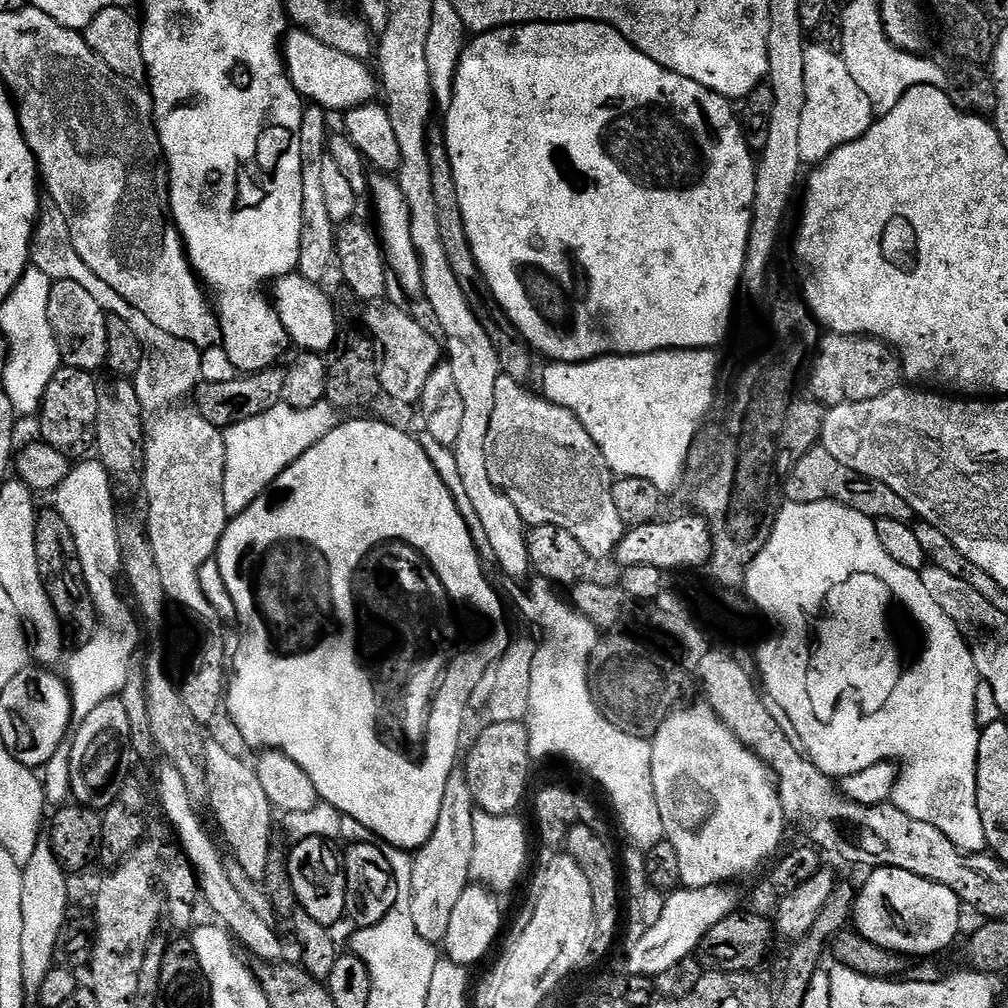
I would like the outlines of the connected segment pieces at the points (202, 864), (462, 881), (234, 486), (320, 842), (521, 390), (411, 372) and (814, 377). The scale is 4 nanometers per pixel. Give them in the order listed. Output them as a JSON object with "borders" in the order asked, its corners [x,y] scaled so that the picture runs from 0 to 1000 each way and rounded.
{"borders":[[[[162,757],[157,768],[157,794],[159,802],[172,823],[175,825],[175,835],[184,854],[189,858],[194,867],[195,880],[199,890],[203,891],[209,903],[220,913],[219,918],[241,939],[244,938],[261,955],[273,955],[281,948],[282,940],[274,927],[273,920],[260,914],[250,901],[238,891],[230,879],[222,859],[222,849],[219,849],[211,831],[206,827],[197,808],[191,798],[192,792],[188,788],[181,769],[171,758]]],[[[456,764],[444,768],[442,788],[438,788],[438,804],[435,804],[435,819],[431,819],[431,827],[427,827],[425,834],[412,842],[407,867],[407,908],[411,911],[411,923],[431,938],[442,931],[450,899],[468,873],[472,807],[464,771]]],[[[281,399],[273,401],[256,415],[244,415],[232,423],[221,426],[224,442],[224,474],[220,490],[224,494],[224,510],[227,514],[240,510],[254,495],[261,492],[308,442],[319,438],[327,427],[339,419],[339,409],[327,400],[293,405]]],[[[310,829],[308,832],[295,834],[292,839],[286,855],[286,867],[292,887],[298,897],[296,899],[299,904],[308,907],[317,918],[329,921],[336,912],[339,913],[342,910],[343,873],[338,842],[335,843],[333,841],[335,839],[330,834],[325,834],[317,829]]],[[[499,371],[490,382],[492,410],[486,414],[488,425],[482,431],[486,478],[510,498],[521,521],[549,520],[569,530],[588,557],[604,554],[621,527],[617,510],[609,502],[609,470],[593,446],[593,438],[564,405],[547,401],[524,387]]],[[[373,300],[366,306],[369,307],[362,312],[361,317],[365,320],[364,328],[379,346],[376,366],[380,392],[397,401],[412,402],[427,371],[438,360],[438,338],[434,334],[433,338],[411,314],[404,313],[397,306],[388,306],[385,300]]],[[[817,331],[813,337],[813,354],[806,361],[806,370],[802,373],[802,385],[807,397],[826,405],[832,401],[859,399],[863,395],[871,395],[884,385],[890,384],[895,377],[895,362],[890,350],[876,337],[864,333],[830,333]]]]}

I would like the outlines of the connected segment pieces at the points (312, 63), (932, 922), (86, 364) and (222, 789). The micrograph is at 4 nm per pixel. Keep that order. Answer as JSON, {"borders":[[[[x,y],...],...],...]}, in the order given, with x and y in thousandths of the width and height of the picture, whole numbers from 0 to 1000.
{"borders":[[[[301,30],[285,33],[280,48],[286,78],[303,100],[317,104],[322,109],[330,107],[334,113],[359,103],[368,103],[375,95],[375,77],[365,69],[365,63],[330,48],[324,48],[315,38]]],[[[871,861],[860,866],[861,874],[852,878],[847,898],[847,921],[853,929],[862,933],[867,938],[879,942],[894,944],[902,950],[929,950],[948,933],[952,925],[952,905],[954,898],[946,883],[938,883],[931,875],[923,875],[919,871],[911,871],[911,867],[903,867],[903,863],[887,863]]],[[[57,278],[53,281],[50,288],[50,323],[60,344],[61,358],[66,364],[90,370],[94,370],[95,365],[104,364],[107,355],[107,313],[103,307],[97,304],[97,300],[93,300],[93,295],[86,290],[85,284],[77,284],[77,280],[64,278]]],[[[203,737],[202,740],[202,760],[203,760],[203,783],[204,793],[210,801],[210,810],[214,813],[214,817],[218,820],[218,825],[222,828],[222,833],[226,836],[229,852],[244,863],[248,871],[252,874],[261,874],[261,869],[266,865],[266,852],[270,849],[270,810],[272,803],[268,792],[264,792],[260,780],[256,777],[256,770],[253,761],[246,758],[238,750],[233,750],[222,738]]]]}

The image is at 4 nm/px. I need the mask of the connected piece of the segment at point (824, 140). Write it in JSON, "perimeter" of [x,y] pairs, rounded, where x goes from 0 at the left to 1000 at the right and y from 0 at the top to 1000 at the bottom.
{"perimeter":[[[821,46],[809,47],[798,49],[800,105],[796,109],[796,130],[792,132],[792,149],[796,149],[796,160],[802,165],[814,163],[827,149],[855,137],[867,118],[863,97],[859,97],[859,93],[851,89],[851,81],[843,77],[843,69],[839,69],[832,51]]]}

